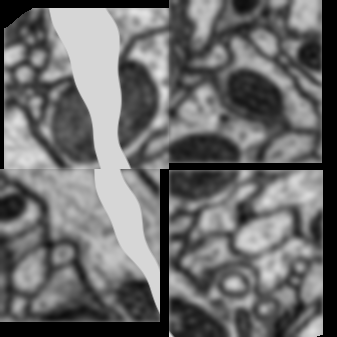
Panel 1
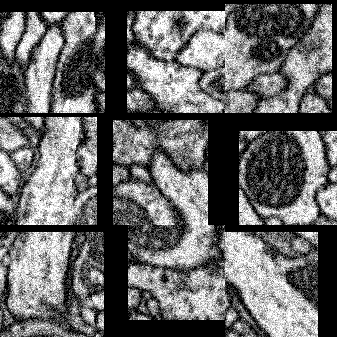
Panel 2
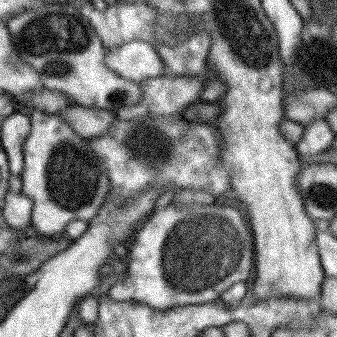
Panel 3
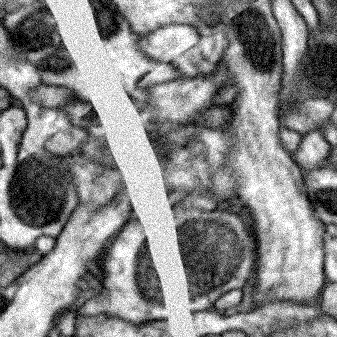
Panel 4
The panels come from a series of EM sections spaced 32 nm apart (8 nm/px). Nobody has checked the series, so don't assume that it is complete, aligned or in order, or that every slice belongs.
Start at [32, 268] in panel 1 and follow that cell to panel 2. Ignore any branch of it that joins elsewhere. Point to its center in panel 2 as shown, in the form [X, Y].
[3, 173]

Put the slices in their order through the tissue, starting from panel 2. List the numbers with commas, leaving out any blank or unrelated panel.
2, 4, 3, 1

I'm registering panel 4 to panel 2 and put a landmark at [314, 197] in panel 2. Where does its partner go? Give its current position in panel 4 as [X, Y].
[0, 217]

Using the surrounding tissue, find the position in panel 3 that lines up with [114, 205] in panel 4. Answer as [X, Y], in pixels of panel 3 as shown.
[145, 189]

